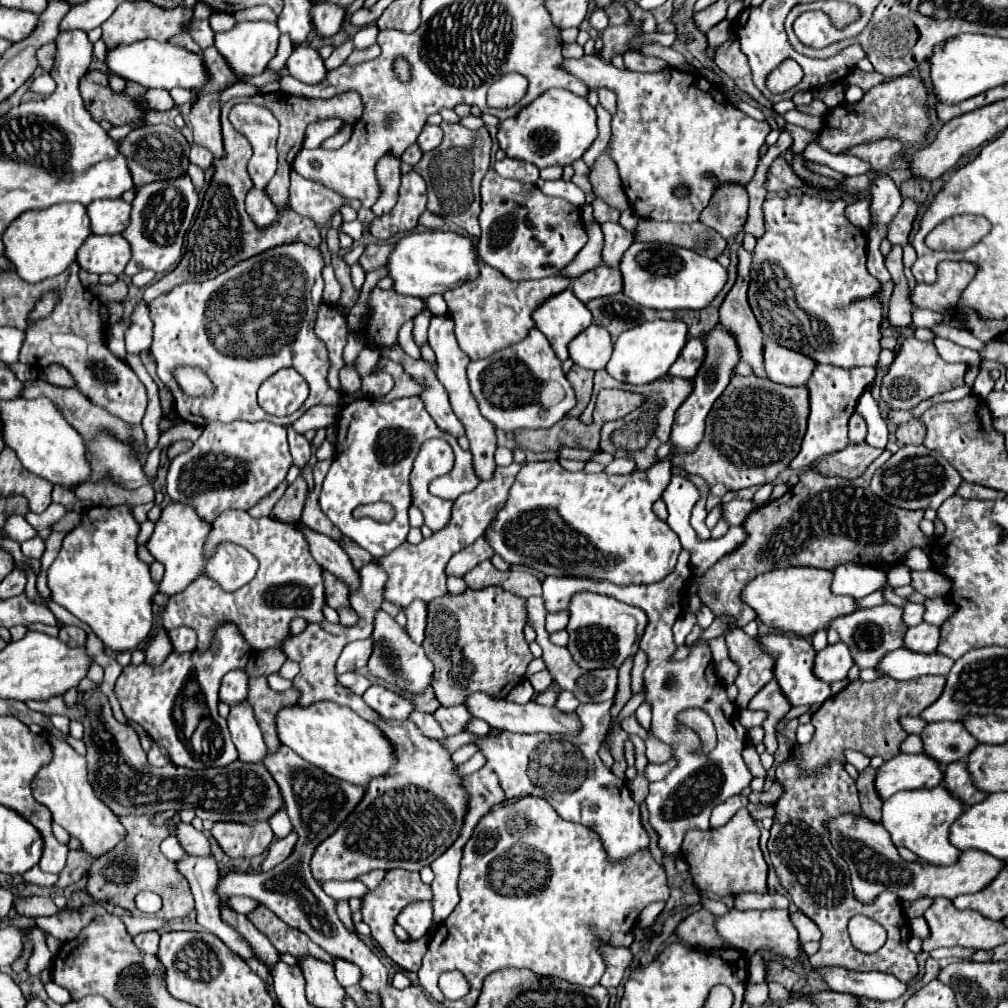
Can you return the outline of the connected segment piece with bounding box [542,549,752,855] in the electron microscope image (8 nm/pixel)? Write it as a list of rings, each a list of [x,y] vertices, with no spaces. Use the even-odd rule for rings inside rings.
[[[686,549],[680,551],[676,569],[658,583],[652,585],[612,585],[610,581],[592,581],[590,577],[546,577],[544,587],[544,601],[550,613],[562,611],[570,605],[570,599],[580,591],[592,591],[616,597],[628,605],[636,605],[648,613],[648,627],[644,637],[640,639],[640,649],[648,655],[648,667],[644,671],[646,695],[644,701],[650,701],[652,709],[652,725],[650,733],[660,741],[676,741],[676,759],[678,765],[656,783],[650,783],[650,793],[646,797],[646,805],[650,811],[650,823],[660,835],[660,849],[666,855],[674,855],[680,851],[680,843],[688,829],[708,829],[710,811],[726,801],[732,795],[738,795],[744,787],[750,785],[752,773],[744,765],[742,749],[746,747],[748,729],[738,719],[738,707],[726,695],[724,683],[718,679],[712,653],[706,641],[690,645],[690,653],[684,661],[672,661],[676,651],[676,643],[672,637],[672,625],[678,615],[684,611],[682,599],[688,581],[692,579],[690,569],[690,553]],[[698,707],[710,715],[714,721],[718,739],[716,747],[710,753],[696,751],[696,743],[700,741],[698,735],[682,731],[678,725],[678,713]]]

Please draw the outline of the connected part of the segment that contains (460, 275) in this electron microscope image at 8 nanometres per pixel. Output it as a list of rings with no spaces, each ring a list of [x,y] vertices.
[[[422,231],[408,233],[400,239],[388,259],[390,277],[394,279],[394,291],[400,295],[412,295],[426,301],[434,293],[446,293],[468,279],[478,277],[478,253],[468,235],[454,231]]]

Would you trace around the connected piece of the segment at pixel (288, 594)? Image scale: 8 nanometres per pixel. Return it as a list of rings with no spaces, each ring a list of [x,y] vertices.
[[[228,509],[212,521],[212,531],[208,535],[208,547],[218,545],[222,541],[230,541],[246,547],[258,559],[256,577],[234,593],[222,591],[222,587],[210,579],[194,581],[184,593],[168,599],[166,611],[162,615],[164,629],[190,627],[198,635],[198,651],[208,649],[212,645],[212,637],[216,629],[224,621],[232,621],[246,643],[254,653],[262,649],[280,649],[284,639],[290,637],[290,621],[300,615],[306,621],[316,621],[314,611],[322,611],[326,605],[324,585],[322,585],[322,567],[316,565],[314,557],[308,553],[308,543],[302,535],[302,523],[284,523],[272,517],[252,519],[246,511]]]

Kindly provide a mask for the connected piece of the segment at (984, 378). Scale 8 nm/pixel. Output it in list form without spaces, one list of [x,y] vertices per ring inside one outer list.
[[[980,369],[980,375],[978,375],[978,379],[976,379],[974,387],[972,387],[972,393],[976,393],[978,397],[984,399],[992,389],[994,389],[994,381],[990,379],[990,375],[988,375],[986,369]]]

